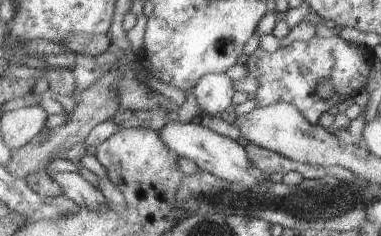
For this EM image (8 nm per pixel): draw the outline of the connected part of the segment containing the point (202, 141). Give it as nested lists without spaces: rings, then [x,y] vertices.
[[[171,117],[168,126],[159,131],[160,136],[174,154],[187,156],[195,160],[200,169],[239,185],[255,187],[266,180],[269,181],[257,162],[251,157],[248,149],[240,146],[235,140],[210,130],[206,125],[198,123],[196,119],[187,124],[179,124],[174,121],[174,118]]]

